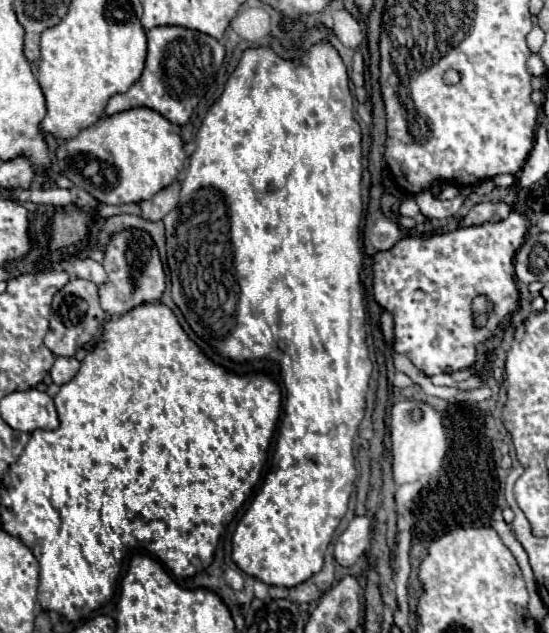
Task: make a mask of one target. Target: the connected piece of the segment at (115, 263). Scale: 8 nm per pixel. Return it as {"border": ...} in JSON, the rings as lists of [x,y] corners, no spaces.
{"border":[[[122,229],[106,245],[102,261],[108,279],[98,287],[100,305],[108,315],[122,315],[136,305],[158,301],[166,289],[166,275],[152,237],[142,229]]]}

